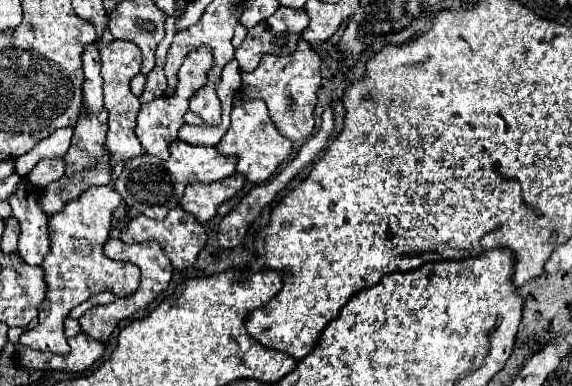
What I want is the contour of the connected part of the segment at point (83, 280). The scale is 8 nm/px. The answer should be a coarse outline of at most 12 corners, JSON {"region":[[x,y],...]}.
{"region":[[91,186],[49,216],[39,326],[19,338],[67,354],[63,320],[105,290],[139,288],[103,254],[123,198]]}

